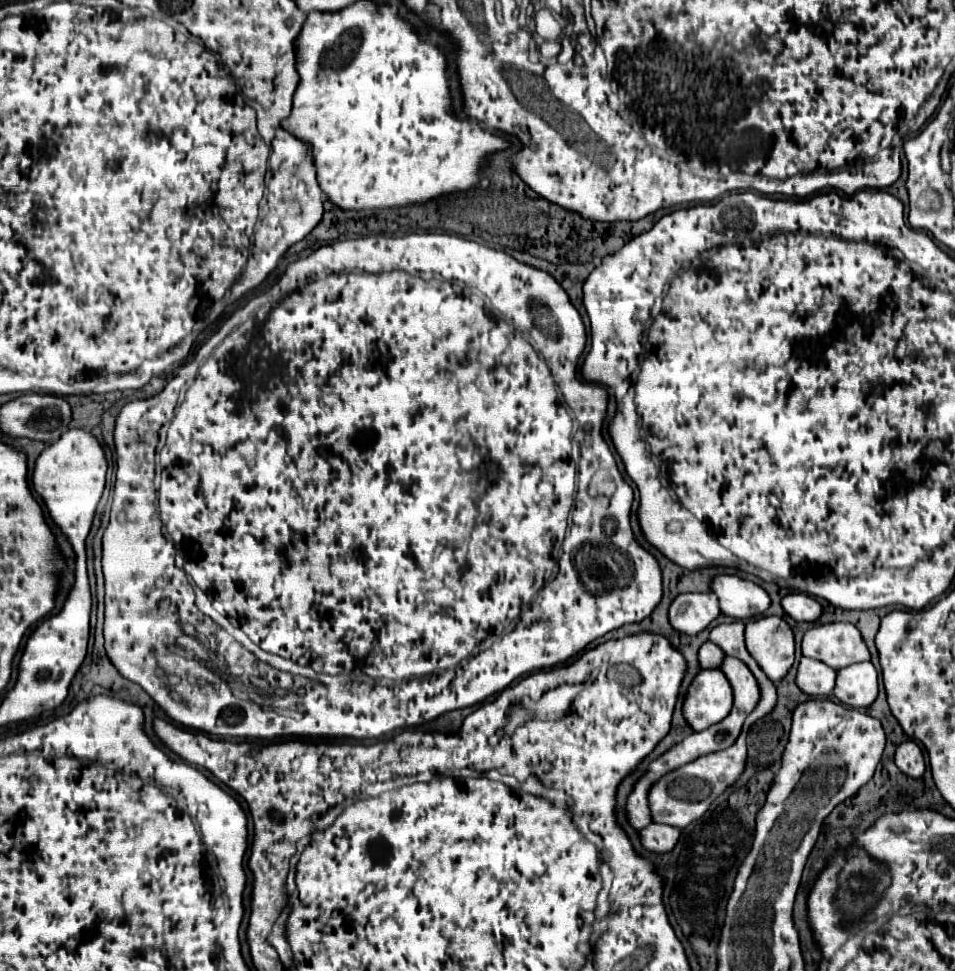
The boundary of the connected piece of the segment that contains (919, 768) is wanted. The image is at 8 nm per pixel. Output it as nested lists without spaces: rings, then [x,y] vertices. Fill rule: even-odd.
[[[914,740],[902,742],[896,750],[896,766],[912,776],[912,778],[920,778],[926,770],[924,756],[922,750]]]

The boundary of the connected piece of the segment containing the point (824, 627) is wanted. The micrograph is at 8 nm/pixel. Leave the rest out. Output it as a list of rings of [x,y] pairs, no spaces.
[[[850,622],[820,624],[806,630],[802,638],[802,654],[816,658],[834,670],[870,660],[870,652],[858,628]]]

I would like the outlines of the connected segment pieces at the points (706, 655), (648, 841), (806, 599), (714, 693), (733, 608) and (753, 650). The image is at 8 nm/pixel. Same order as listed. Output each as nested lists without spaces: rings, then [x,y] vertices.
[[[704,642],[698,650],[700,668],[718,668],[722,664],[722,658],[724,658],[724,652],[712,642]]]
[[[650,824],[646,828],[642,828],[638,832],[640,836],[640,842],[642,846],[648,850],[648,852],[654,852],[654,854],[664,854],[664,852],[670,852],[678,838],[680,838],[680,830],[674,830],[672,826],[660,826],[660,824]]]
[[[786,594],[782,600],[780,600],[784,612],[794,618],[794,620],[806,620],[806,622],[812,622],[816,620],[820,614],[822,614],[822,608],[820,604],[810,598],[808,594]]]
[[[700,670],[688,686],[682,712],[694,732],[726,718],[730,712],[730,684],[726,676],[720,670]]]
[[[734,574],[714,576],[710,590],[718,596],[720,612],[730,618],[748,620],[762,616],[770,606],[770,596],[762,586]]]
[[[764,616],[746,624],[746,648],[764,674],[778,682],[794,664],[794,634],[778,616]]]

